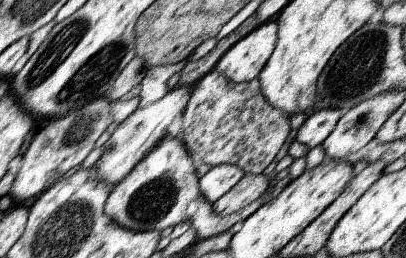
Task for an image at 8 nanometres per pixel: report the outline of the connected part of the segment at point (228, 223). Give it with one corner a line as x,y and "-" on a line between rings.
163,135
159,142
133,167
133,170
109,193
104,206
105,214
111,217
119,226
141,232
141,231
162,231
167,226
175,226
185,221
191,221
193,228
200,234
199,240
205,240
209,237
221,234
229,230
237,220
243,222
249,215
252,215
260,206
263,206
268,200
271,200
281,188
288,183
284,181
277,188
275,193
265,192
261,198
245,206
239,212
221,216
218,215
213,205
203,196
197,179
197,163
195,158
187,152
186,146
177,139
169,138
169,135

